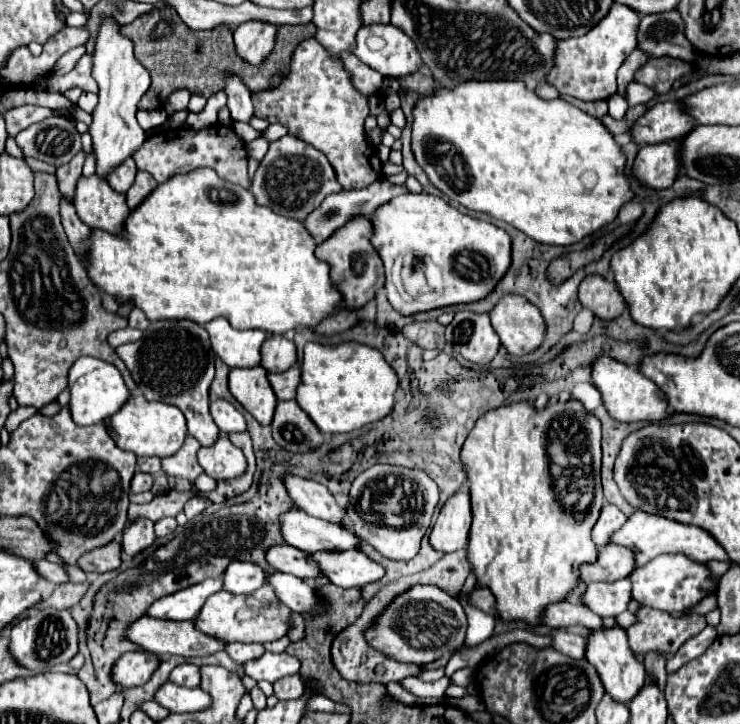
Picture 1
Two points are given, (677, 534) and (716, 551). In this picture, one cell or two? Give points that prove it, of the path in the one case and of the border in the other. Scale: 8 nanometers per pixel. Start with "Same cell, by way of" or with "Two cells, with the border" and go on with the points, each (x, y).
Same cell, by way of (681, 540)

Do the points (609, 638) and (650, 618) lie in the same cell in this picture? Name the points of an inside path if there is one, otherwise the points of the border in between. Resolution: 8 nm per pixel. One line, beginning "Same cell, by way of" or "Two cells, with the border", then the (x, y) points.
Two cells, with the border (626, 630), (630, 648), (634, 651), (634, 654), (636, 654)

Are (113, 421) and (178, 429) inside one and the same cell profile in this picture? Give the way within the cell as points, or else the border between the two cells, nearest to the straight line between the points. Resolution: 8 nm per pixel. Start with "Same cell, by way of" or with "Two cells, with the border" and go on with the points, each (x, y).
Same cell, by way of (132, 430)

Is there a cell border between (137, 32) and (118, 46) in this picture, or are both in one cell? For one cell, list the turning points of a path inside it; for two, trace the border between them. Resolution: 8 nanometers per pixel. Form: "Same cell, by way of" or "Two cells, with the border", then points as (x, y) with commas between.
Two cells, with the border (120, 27), (121, 35), (128, 37), (133, 42), (135, 57), (150, 73), (150, 89), (140, 100), (138, 110)

